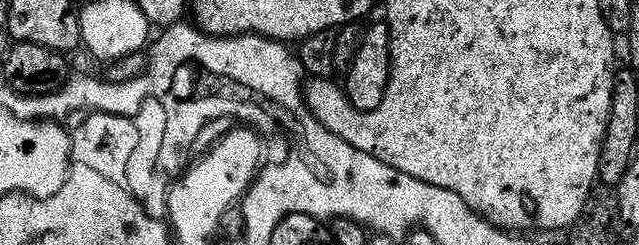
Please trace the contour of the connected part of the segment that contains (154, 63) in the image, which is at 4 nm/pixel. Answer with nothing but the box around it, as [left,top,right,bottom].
[93,22,205,117]

